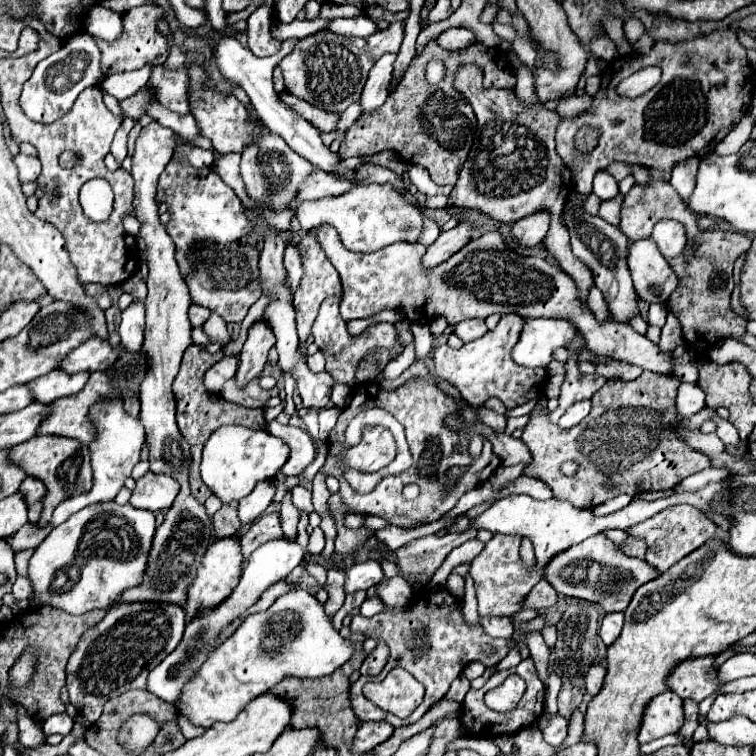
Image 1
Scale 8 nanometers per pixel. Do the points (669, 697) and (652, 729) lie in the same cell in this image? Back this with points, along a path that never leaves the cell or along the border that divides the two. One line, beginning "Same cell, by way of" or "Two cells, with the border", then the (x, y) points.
Same cell, by way of (660, 712)

